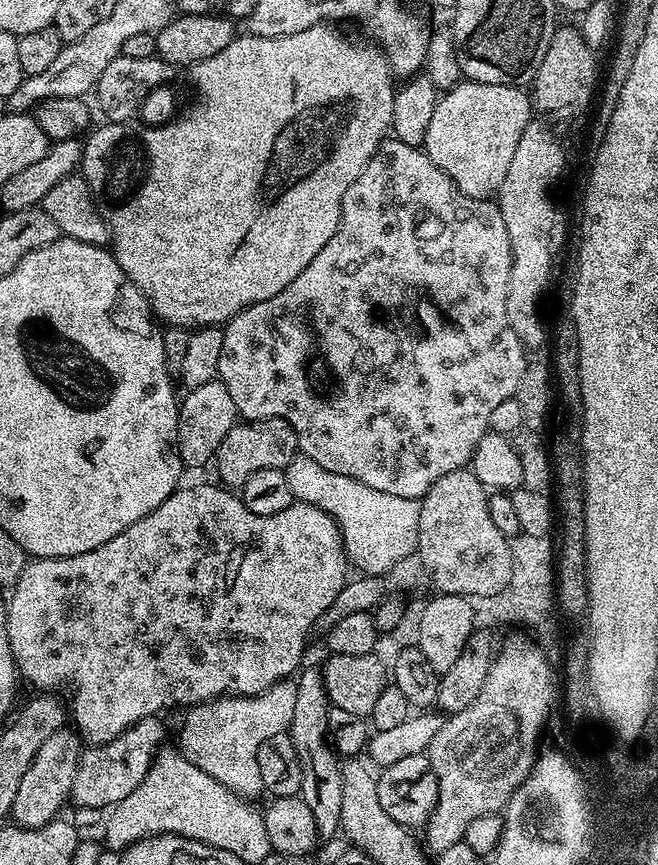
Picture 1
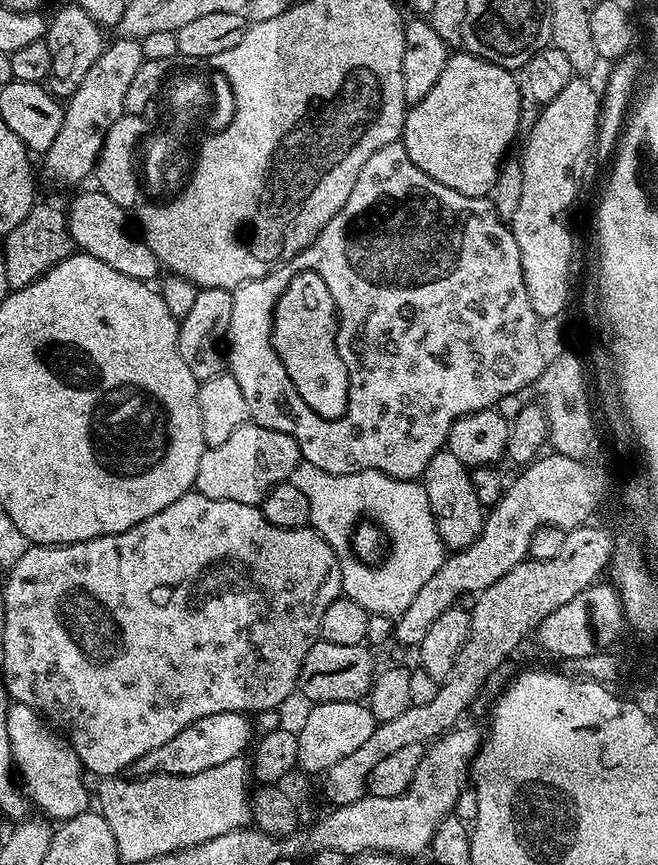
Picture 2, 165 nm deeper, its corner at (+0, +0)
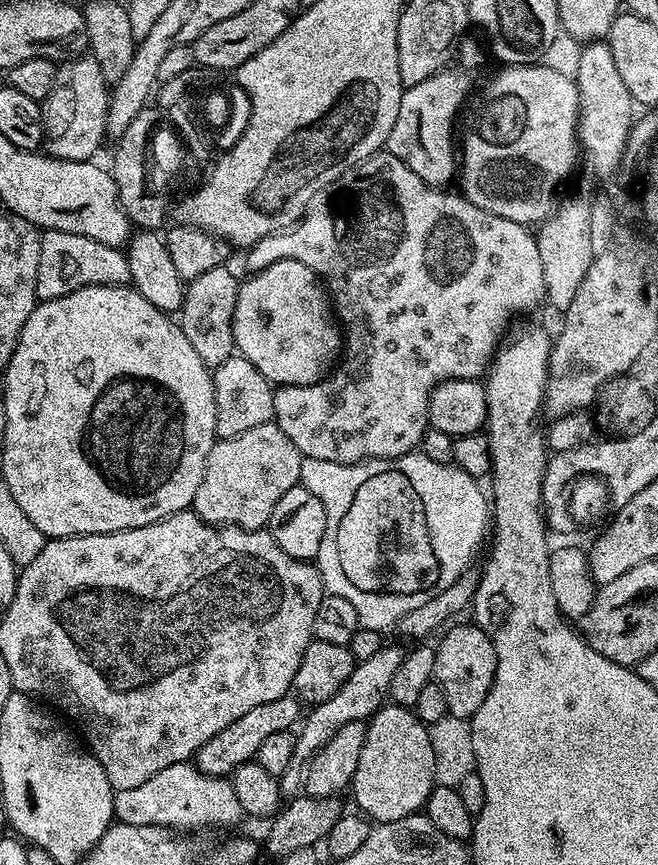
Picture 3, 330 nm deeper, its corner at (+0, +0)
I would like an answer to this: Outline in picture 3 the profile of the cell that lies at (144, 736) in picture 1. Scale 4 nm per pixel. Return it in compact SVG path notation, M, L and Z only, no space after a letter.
M292 694L278 698L274 702L262 702L262 706L254 706L254 710L242 714L238 722L230 722L226 730L222 730L214 738L207 740L197 750L194 757L196 767L208 776L231 777L235 768L255 761L258 746L262 746L263 740L269 734L289 731L293 727L291 724L295 725L301 719L300 708L302 709L301 701Z

